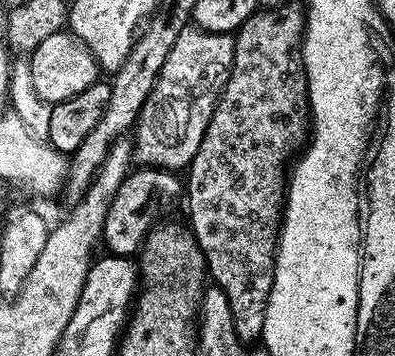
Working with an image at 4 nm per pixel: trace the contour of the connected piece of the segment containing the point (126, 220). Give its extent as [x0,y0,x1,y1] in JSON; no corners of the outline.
[102,167,181,257]

